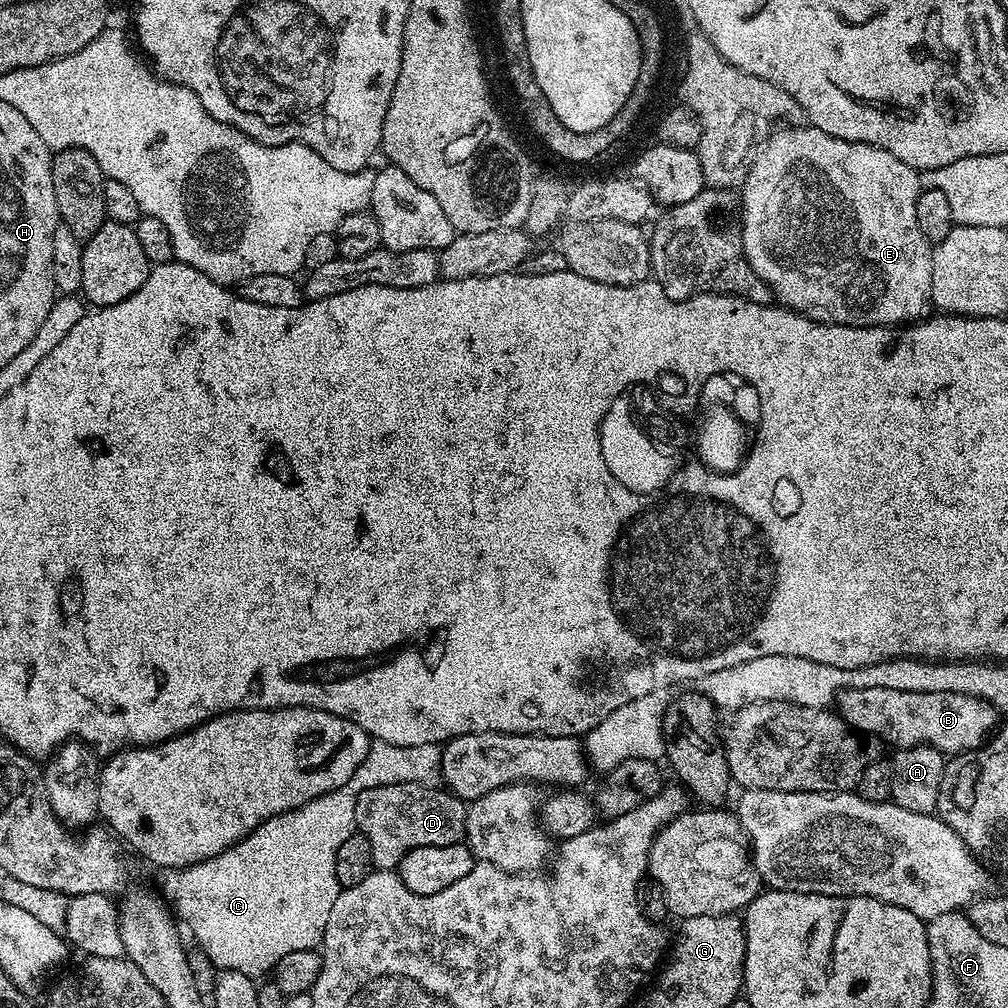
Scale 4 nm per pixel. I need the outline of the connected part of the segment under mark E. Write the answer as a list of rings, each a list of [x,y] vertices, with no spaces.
[[[784,126],[773,131],[766,143],[759,149],[753,159],[748,177],[738,192],[738,243],[744,253],[745,260],[766,282],[771,295],[776,296],[781,305],[800,312],[806,318],[816,320],[819,324],[841,324],[855,328],[878,328],[881,326],[907,326],[919,322],[933,311],[932,307],[932,250],[927,238],[918,226],[918,198],[922,189],[917,169],[906,166],[894,154],[882,150],[878,146],[846,142],[842,138],[834,138],[822,130],[811,126]]]

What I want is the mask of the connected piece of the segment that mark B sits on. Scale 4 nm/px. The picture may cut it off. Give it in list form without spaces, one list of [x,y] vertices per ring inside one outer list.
[[[882,686],[846,688],[839,694],[839,704],[838,715],[845,724],[885,745],[893,744],[896,750],[928,744],[945,754],[974,752],[993,735],[998,724],[998,711],[993,704],[957,692],[922,694]]]

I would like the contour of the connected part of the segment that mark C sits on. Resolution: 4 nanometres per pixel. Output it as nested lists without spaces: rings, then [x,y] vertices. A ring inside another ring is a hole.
[[[381,740],[369,743],[362,766],[354,770],[354,778],[350,778],[346,786],[338,786],[338,790],[322,794],[294,810],[262,822],[250,835],[214,858],[179,869],[172,884],[171,903],[175,915],[181,921],[184,919],[189,930],[196,935],[209,962],[226,972],[241,972],[260,978],[263,972],[271,973],[276,963],[286,958],[286,954],[294,954],[294,950],[319,949],[324,939],[326,918],[330,918],[334,898],[338,898],[341,890],[334,874],[334,858],[338,854],[338,846],[342,846],[342,842],[354,834],[358,794],[378,786],[435,781],[440,771],[441,749],[439,744],[394,746]]]

